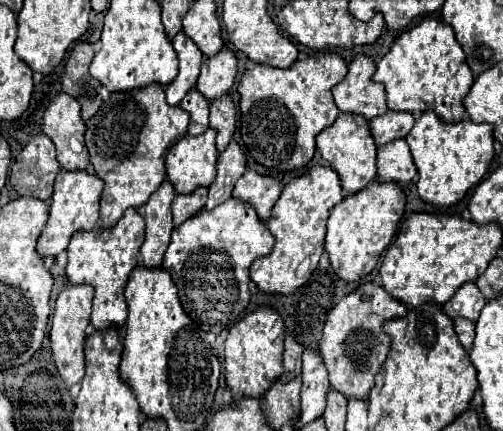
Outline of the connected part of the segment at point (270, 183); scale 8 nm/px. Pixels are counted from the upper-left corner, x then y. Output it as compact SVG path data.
M247 167L243 177L239 177L239 181L235 183L233 195L243 199L243 201L251 201L251 205L255 207L257 215L265 221L271 215L271 207L275 205L277 197L281 193L281 185L275 177L269 175L259 175L255 169Z

